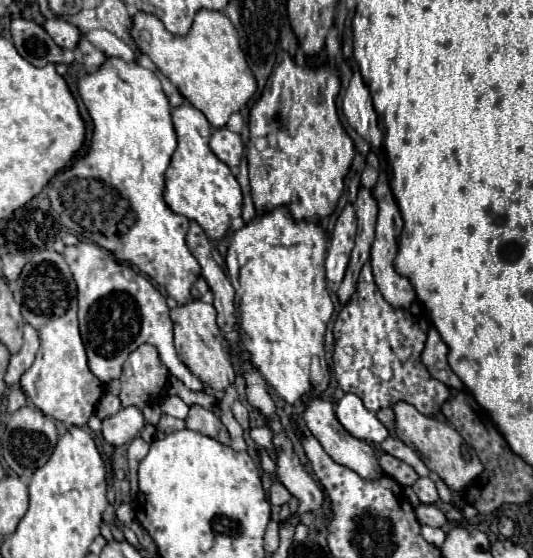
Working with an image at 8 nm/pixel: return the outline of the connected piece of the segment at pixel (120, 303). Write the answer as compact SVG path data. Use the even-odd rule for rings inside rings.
M78 242L76 246L66 246L64 258L66 258L66 262L72 270L74 280L76 280L78 320L80 320L82 340L84 340L86 352L88 352L88 364L90 364L92 374L98 376L102 384L108 384L112 378L120 376L122 362L126 360L126 356L132 350L138 348L138 342L148 342L148 344L158 348L160 360L170 370L172 376L176 376L180 382L184 382L184 386L188 390L204 392L204 384L176 356L176 350L174 350L174 344L172 344L172 322L170 322L170 316L168 316L170 308L168 308L162 292L148 278L144 278L142 274L136 274L130 266L120 264L118 260L114 260L114 256L106 248L100 248L94 242Z

